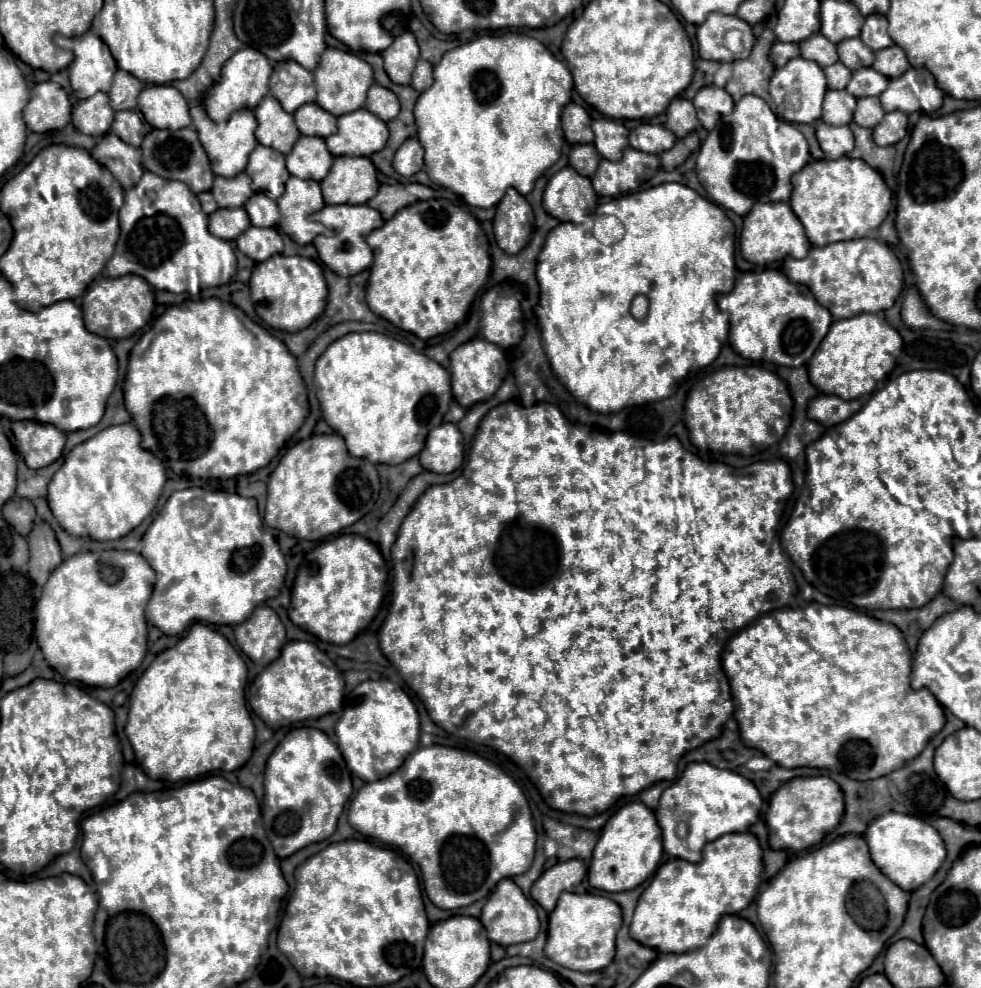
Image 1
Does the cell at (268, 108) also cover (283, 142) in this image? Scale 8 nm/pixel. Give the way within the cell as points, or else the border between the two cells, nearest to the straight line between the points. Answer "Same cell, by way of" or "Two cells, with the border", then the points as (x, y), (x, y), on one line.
Same cell, by way of (278, 137)

